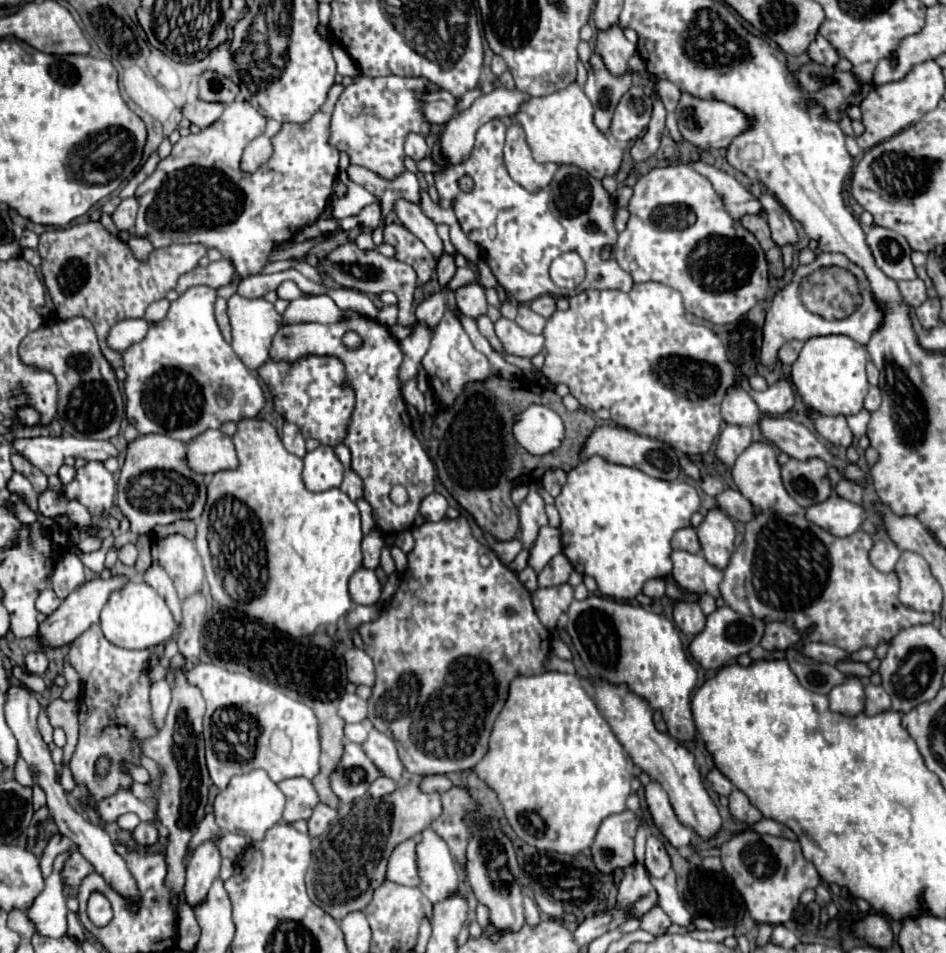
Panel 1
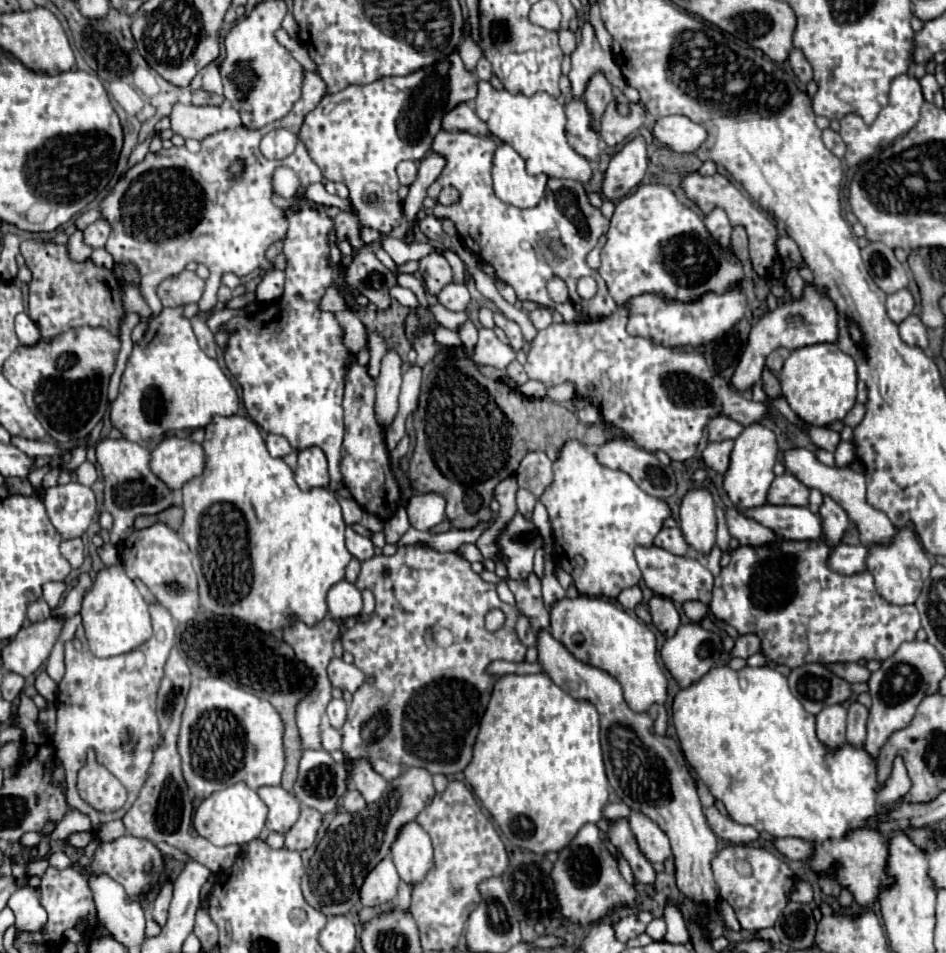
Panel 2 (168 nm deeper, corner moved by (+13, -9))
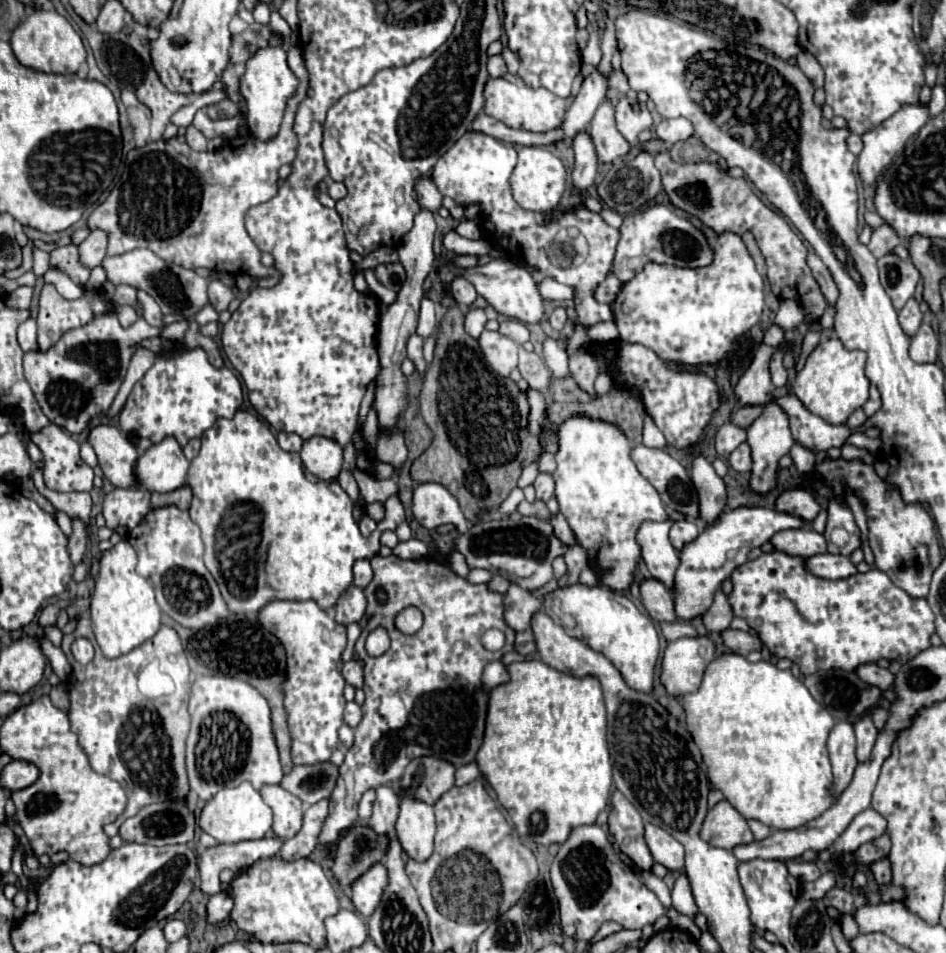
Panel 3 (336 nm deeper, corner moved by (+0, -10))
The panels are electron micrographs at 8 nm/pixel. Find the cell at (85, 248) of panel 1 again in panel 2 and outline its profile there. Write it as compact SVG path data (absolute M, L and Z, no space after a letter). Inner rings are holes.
M34 239L24 241L20 253L32 271L32 281L28 285L28 317L38 325L44 339L82 325L104 325L110 333L120 333L124 309L120 299L120 283L112 271L96 267L92 261L74 263L70 261L64 245Z

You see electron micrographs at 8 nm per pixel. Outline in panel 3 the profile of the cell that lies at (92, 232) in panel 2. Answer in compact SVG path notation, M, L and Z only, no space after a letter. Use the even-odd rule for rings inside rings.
M93 230L81 244L79 244L79 256L83 258L83 262L87 262L87 266L95 268L103 262L105 252L107 252L107 242L109 242L109 234L105 230Z

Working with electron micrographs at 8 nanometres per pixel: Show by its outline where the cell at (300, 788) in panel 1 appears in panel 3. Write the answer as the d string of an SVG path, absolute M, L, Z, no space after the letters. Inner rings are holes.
M263 786L261 796L273 810L273 832L283 840L293 838L303 824L303 802L281 786Z

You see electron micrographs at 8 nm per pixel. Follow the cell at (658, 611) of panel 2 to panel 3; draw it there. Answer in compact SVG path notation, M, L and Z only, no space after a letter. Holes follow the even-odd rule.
M645 580L641 584L641 602L653 620L677 622L673 594L659 580Z

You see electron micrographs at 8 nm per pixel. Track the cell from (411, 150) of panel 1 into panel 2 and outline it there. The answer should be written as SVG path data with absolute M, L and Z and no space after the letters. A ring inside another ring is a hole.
M402 161L402 163L398 165L398 181L400 181L402 185L406 185L406 187L410 187L410 185L414 183L416 173L418 173L418 167L416 167L414 161Z

